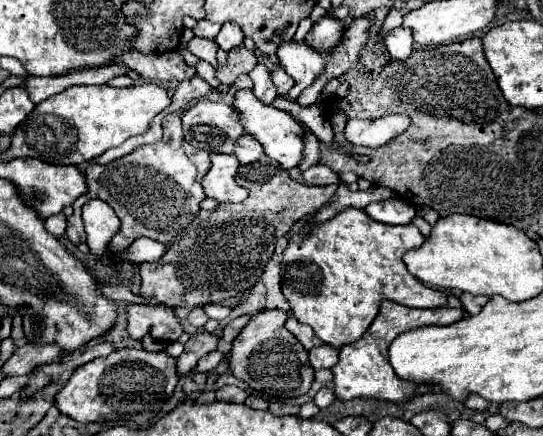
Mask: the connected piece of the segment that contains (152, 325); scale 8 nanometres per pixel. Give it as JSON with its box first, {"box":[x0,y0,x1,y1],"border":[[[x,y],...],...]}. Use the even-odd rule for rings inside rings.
{"box":[126,305,184,343],"border":[[[126,305],[128,315],[128,333],[132,339],[144,339],[150,335],[158,343],[174,343],[184,333],[184,327],[174,311],[168,305]]]}

